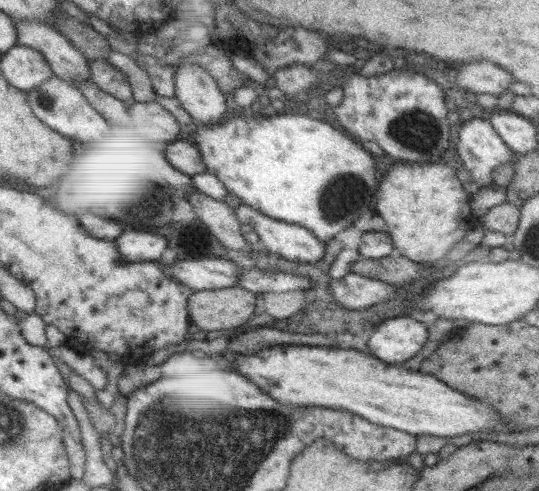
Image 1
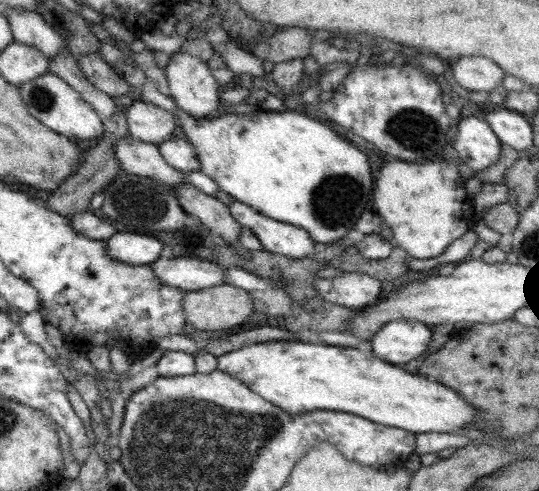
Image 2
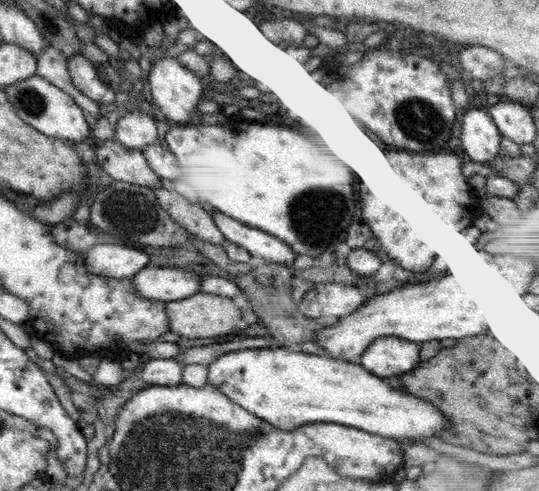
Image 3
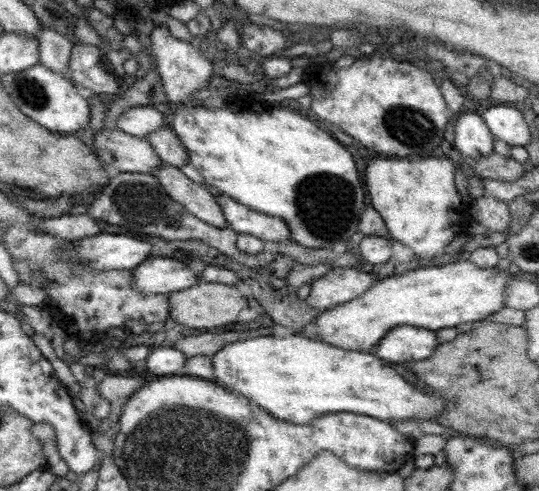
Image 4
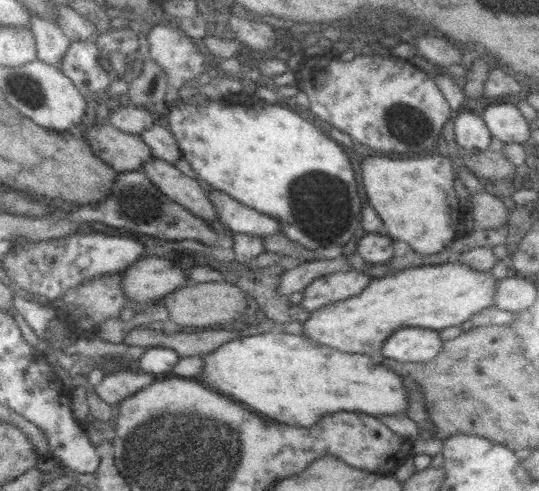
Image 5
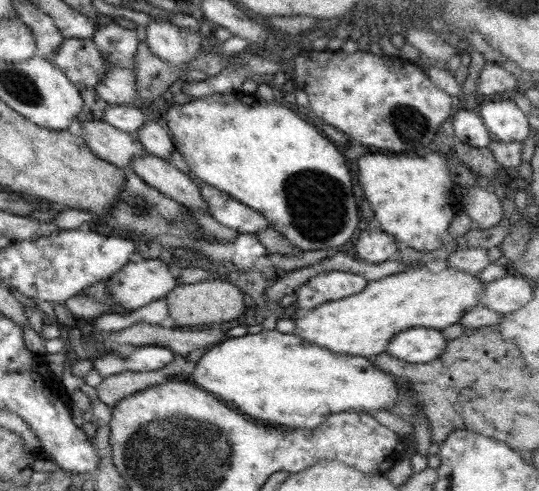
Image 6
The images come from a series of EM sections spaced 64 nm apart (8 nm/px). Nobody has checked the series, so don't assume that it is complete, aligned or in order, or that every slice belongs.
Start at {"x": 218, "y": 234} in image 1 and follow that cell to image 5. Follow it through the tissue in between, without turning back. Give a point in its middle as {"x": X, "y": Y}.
{"x": 174, "y": 185}

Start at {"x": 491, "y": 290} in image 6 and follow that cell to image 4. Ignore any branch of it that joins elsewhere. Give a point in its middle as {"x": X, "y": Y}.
{"x": 523, "y": 293}

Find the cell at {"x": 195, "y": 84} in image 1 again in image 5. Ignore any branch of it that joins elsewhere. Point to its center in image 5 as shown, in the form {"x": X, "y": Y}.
{"x": 175, "y": 52}

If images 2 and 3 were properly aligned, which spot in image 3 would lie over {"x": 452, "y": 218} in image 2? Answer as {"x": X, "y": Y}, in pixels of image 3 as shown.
{"x": 459, "y": 211}

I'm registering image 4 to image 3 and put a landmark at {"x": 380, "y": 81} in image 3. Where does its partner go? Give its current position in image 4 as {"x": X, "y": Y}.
{"x": 370, "y": 91}

